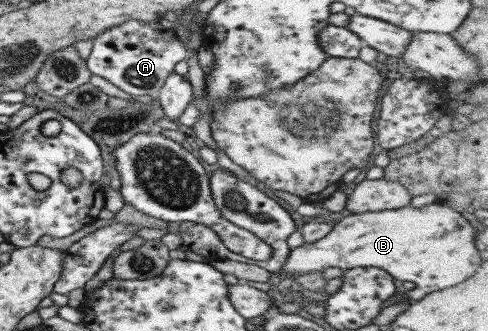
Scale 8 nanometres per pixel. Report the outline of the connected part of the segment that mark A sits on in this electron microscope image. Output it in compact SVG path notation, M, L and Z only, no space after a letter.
M161 17L153 21L130 19L95 37L92 52L86 59L87 69L91 70L92 75L99 75L99 77L107 79L129 95L151 95L151 97L157 98L159 89L163 87L165 80L174 72L175 65L182 59L188 59L188 50L176 38L174 30L161 26L160 20Z

